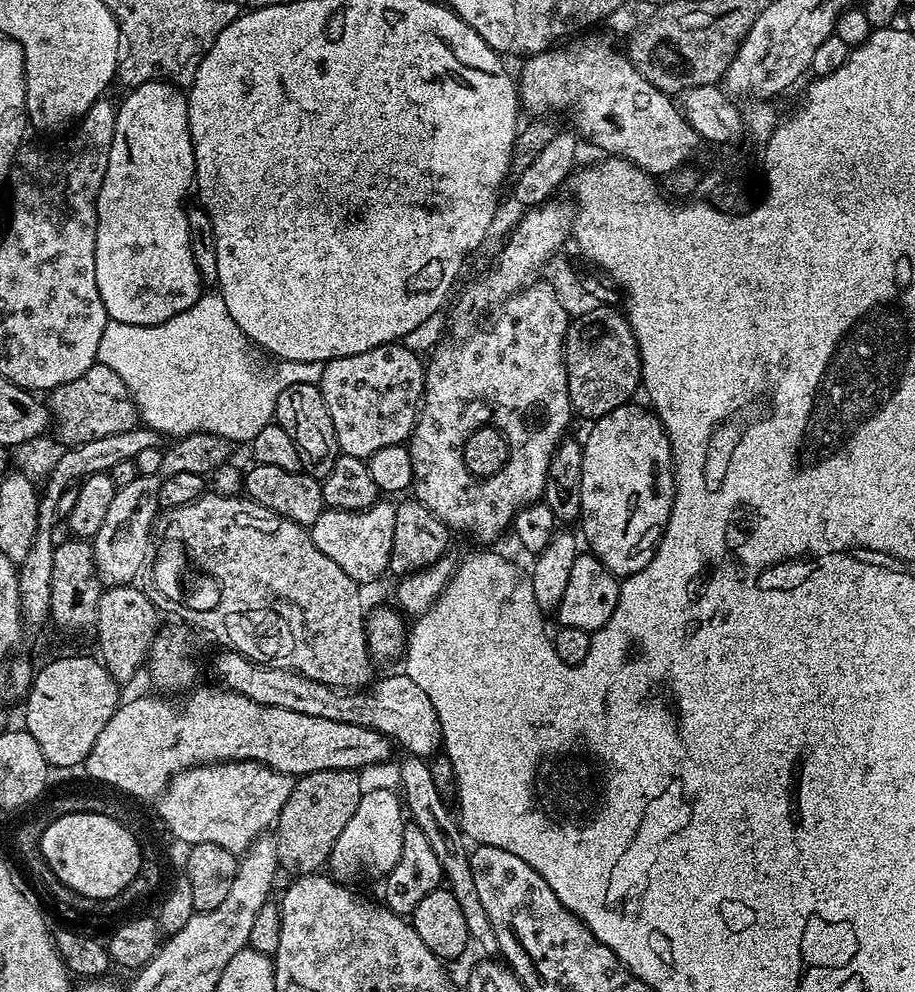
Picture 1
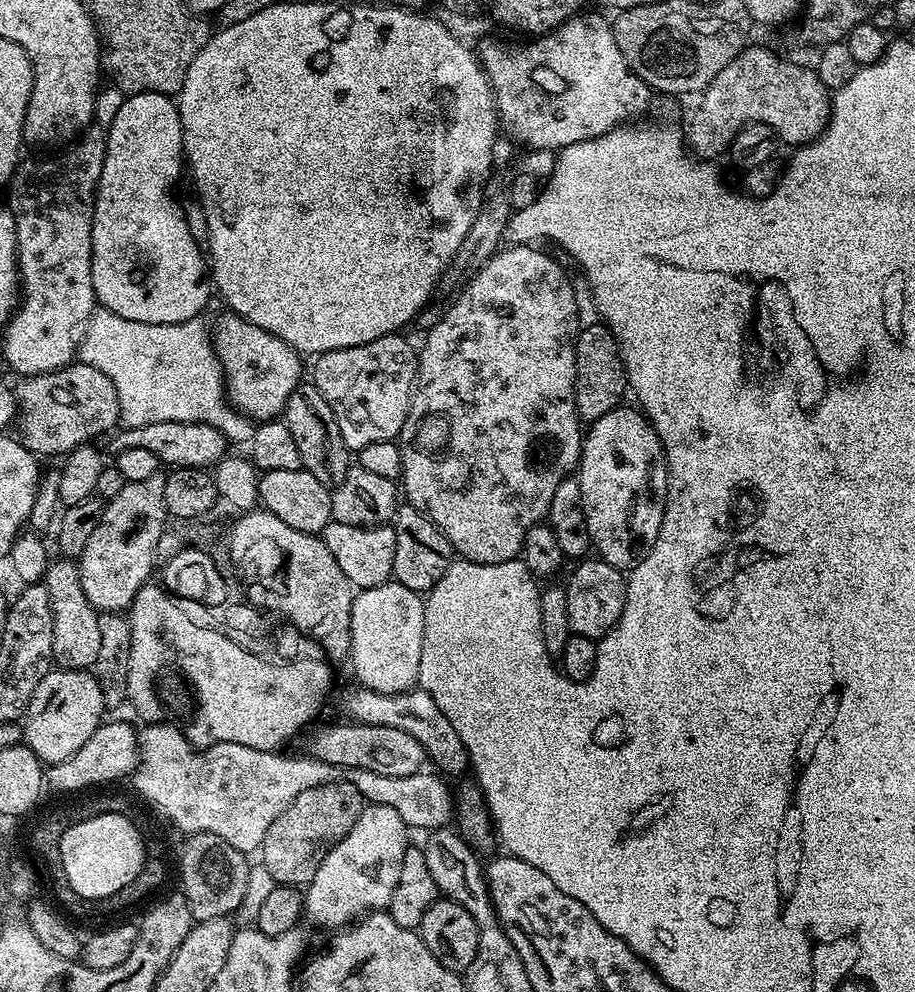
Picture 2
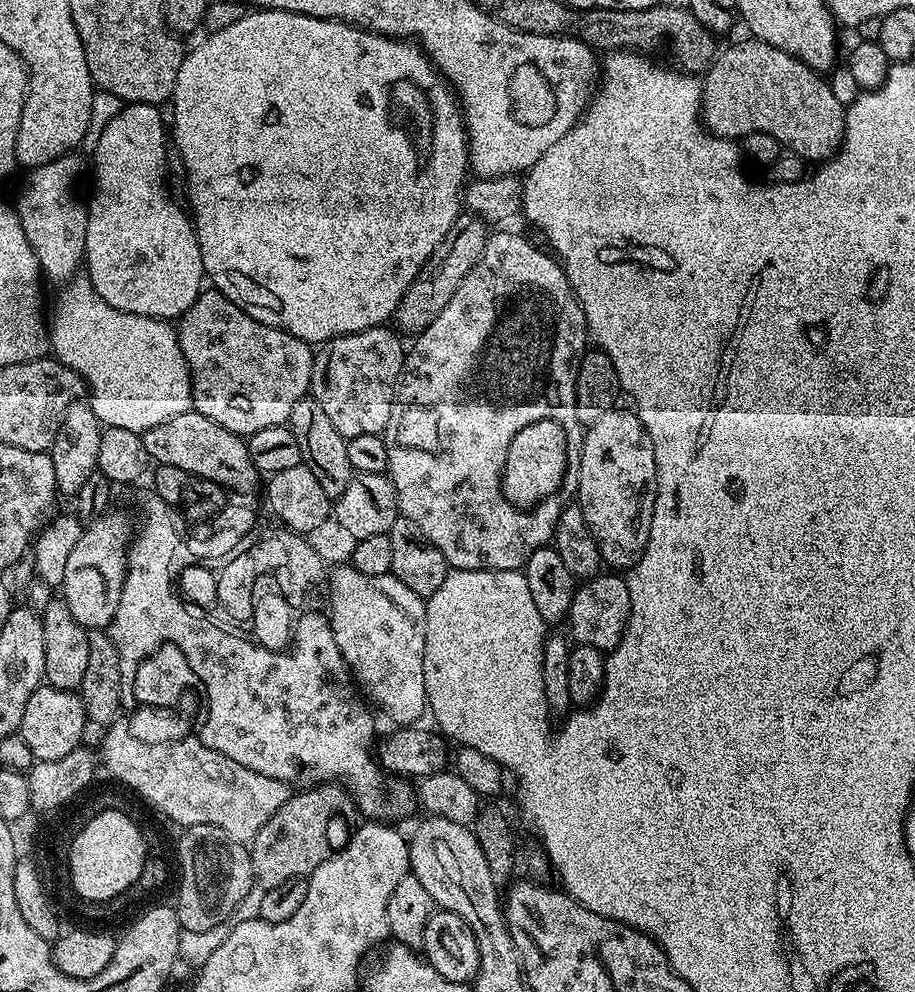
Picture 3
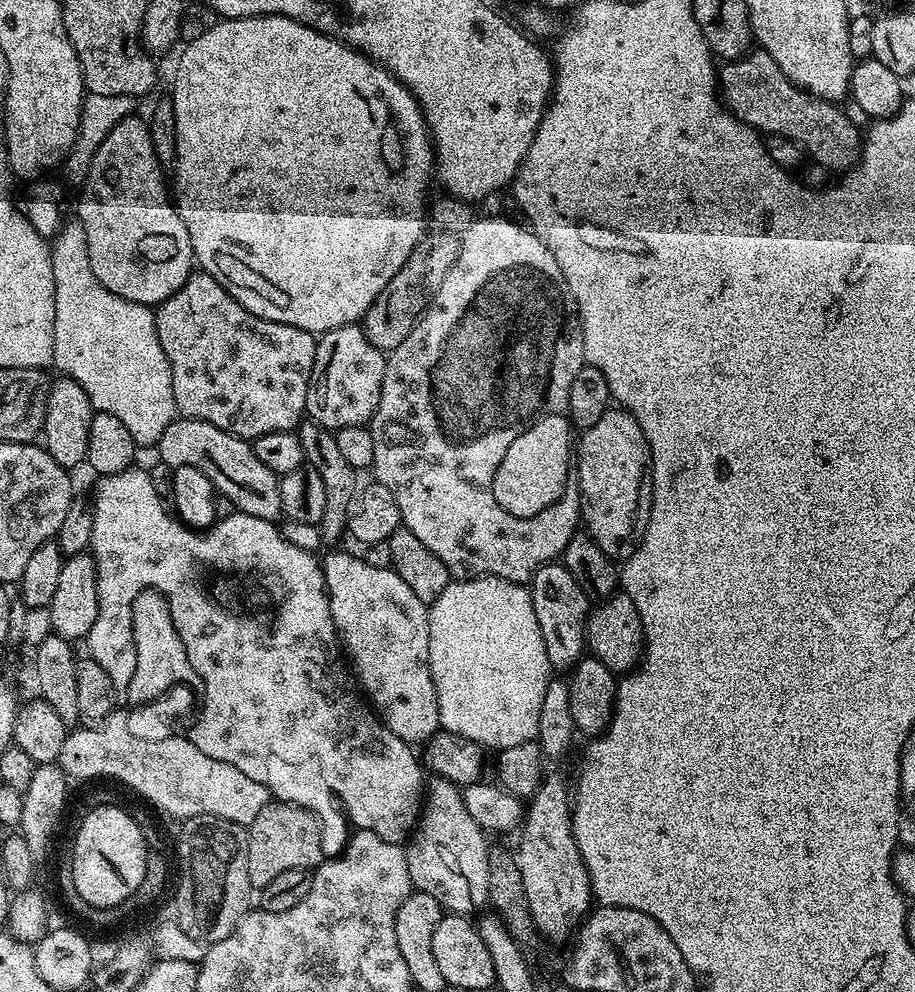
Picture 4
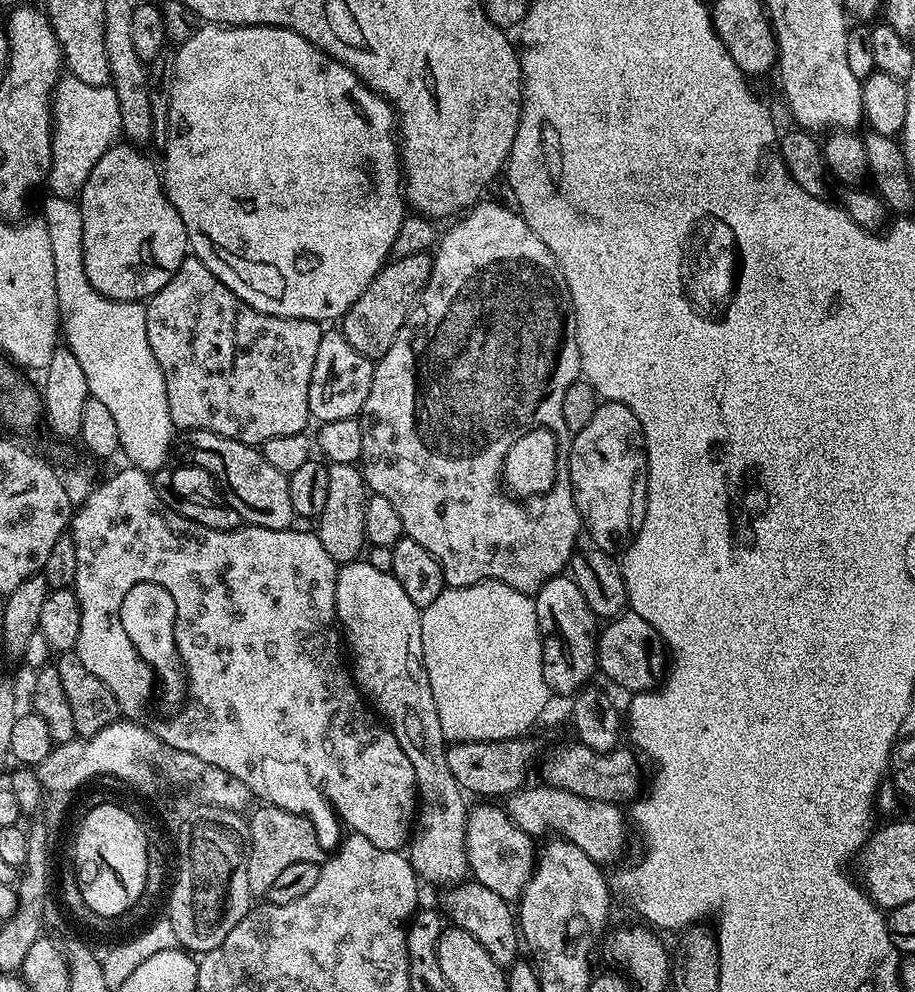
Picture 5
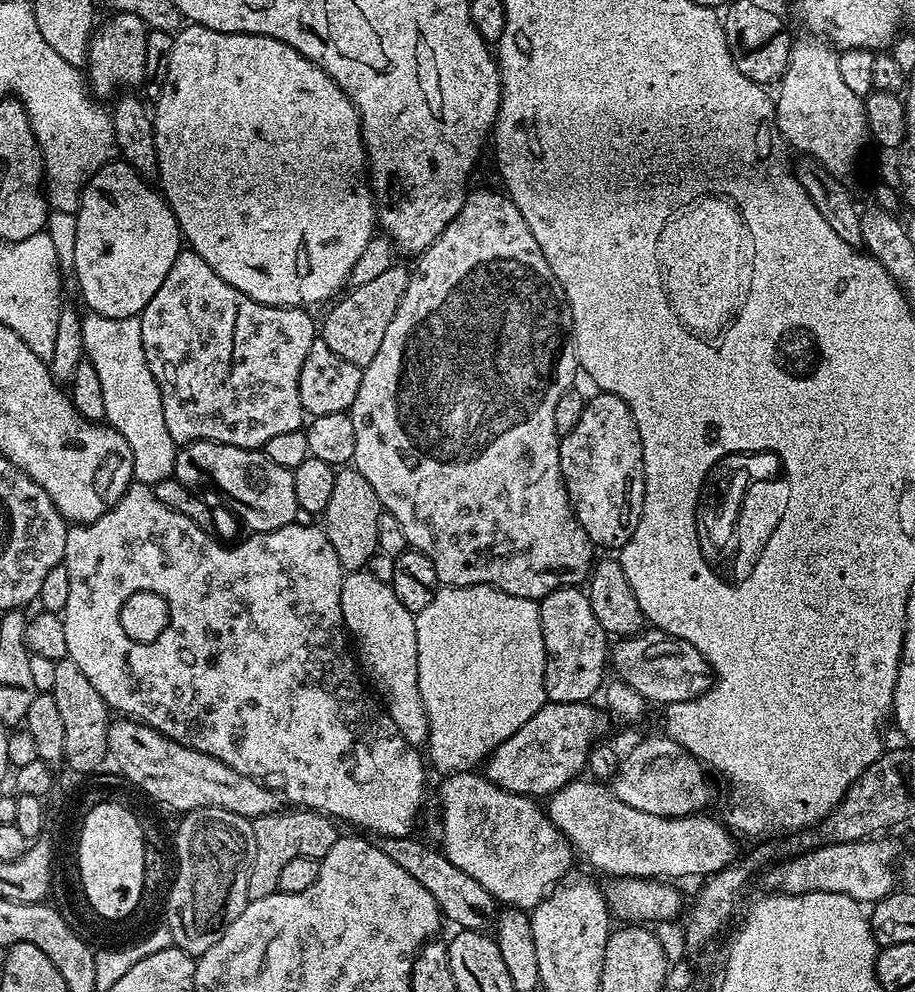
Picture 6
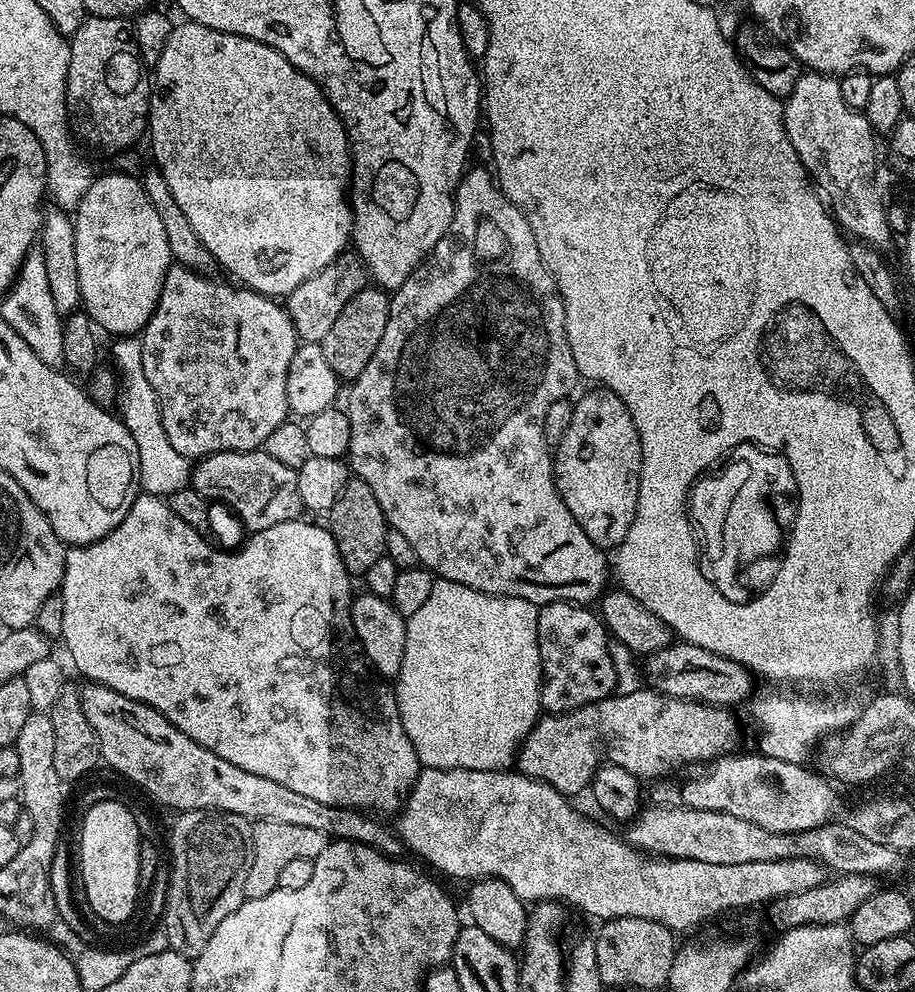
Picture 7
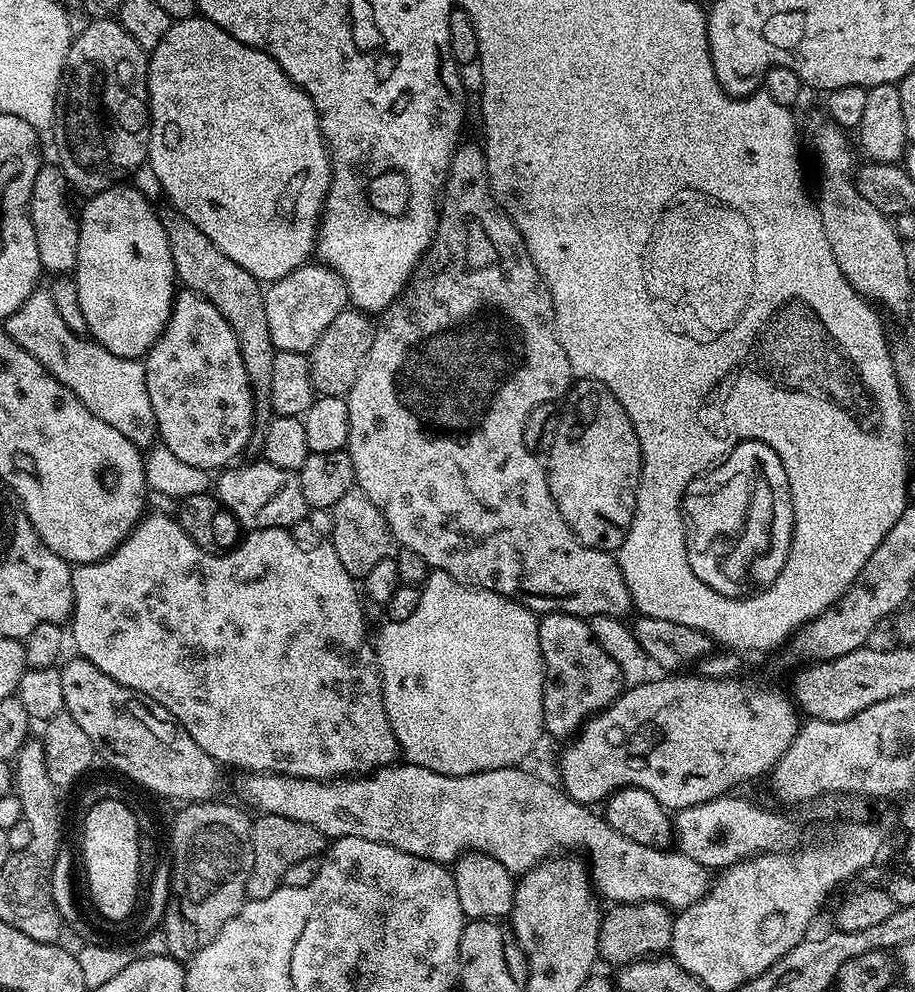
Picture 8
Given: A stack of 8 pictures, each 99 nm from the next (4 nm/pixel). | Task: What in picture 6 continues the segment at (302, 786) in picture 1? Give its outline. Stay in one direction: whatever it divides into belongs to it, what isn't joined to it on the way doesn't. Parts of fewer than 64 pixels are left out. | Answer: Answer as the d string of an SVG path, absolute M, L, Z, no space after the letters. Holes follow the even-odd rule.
M296 810L300 812L271 812L252 820L254 830L254 858L250 866L248 899L266 898L278 889L278 878L282 869L294 858L323 860L325 854L338 839L337 821L331 815L315 810Z

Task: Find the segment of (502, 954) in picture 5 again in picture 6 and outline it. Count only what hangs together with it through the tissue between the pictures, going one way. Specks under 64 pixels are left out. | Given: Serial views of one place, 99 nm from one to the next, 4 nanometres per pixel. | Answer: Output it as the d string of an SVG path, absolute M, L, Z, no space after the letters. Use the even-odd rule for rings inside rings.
M415 835L411 836L386 836L379 841L378 847L386 854L386 858L391 858L393 862L398 862L410 878L415 878L421 886L426 886L430 890L434 902L438 902L440 915L445 921L453 920L460 930L484 930L495 921L498 915L498 901L486 890L486 886L481 886L470 878L470 874L465 874L463 870L458 870L450 862L450 858L444 856L443 851L431 848L428 844L416 840Z

